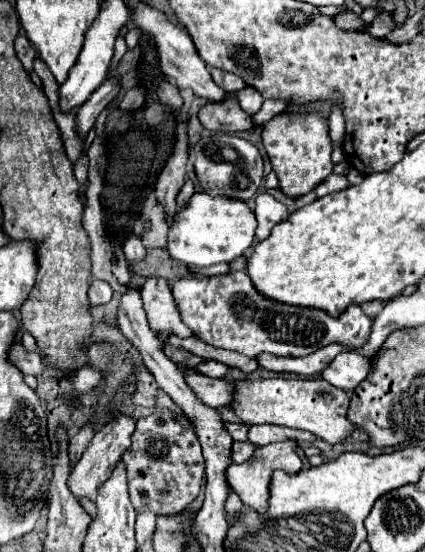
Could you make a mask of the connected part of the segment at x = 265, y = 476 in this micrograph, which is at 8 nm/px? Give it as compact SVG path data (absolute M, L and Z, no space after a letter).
M285 440L285 442L277 442L277 444L267 444L267 446L259 446L255 450L255 454L243 462L243 464L231 464L227 468L227 482L229 486L237 492L237 496L241 498L241 502L249 508L255 508L257 512L265 512L267 510L267 486L269 486L269 478L273 470L285 470L285 472L299 472L303 468L303 460L297 454L297 440Z

